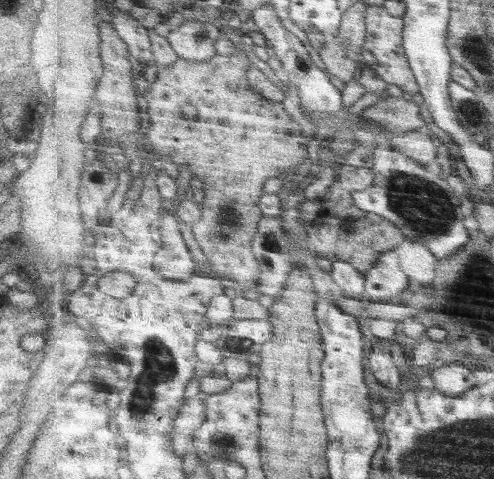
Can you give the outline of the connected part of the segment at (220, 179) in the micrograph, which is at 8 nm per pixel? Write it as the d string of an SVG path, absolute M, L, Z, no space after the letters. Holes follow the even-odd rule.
M216 56L212 61L204 63L179 59L172 67L149 69L146 76L151 78L152 87L142 94L146 94L145 105L153 124L149 135L153 148L152 157L162 158L157 154L166 154L166 156L172 156L179 167L189 164L192 175L205 183L206 198L202 204L203 217L198 224L194 223L194 236L204 248L203 252L209 261L214 264L217 274L220 277L232 279L242 288L262 288L261 262L253 252L252 246L253 237L261 228L261 220L265 216L262 210L262 198L266 194L267 182L272 177L280 176L284 171L296 171L298 165L302 164L311 152L316 151L316 146L309 143L308 138L303 136L302 126L286 112L283 102L270 102L257 94L250 82L240 82L244 76L248 78L246 58L232 58L222 62L230 62L230 64L226 64L226 68L222 64L220 68L218 56ZM186 104L197 107L199 114L194 121L187 121L184 118L182 106ZM206 106L212 106L212 110L222 108L222 118L216 118L216 112L214 116L212 112L204 112Z

